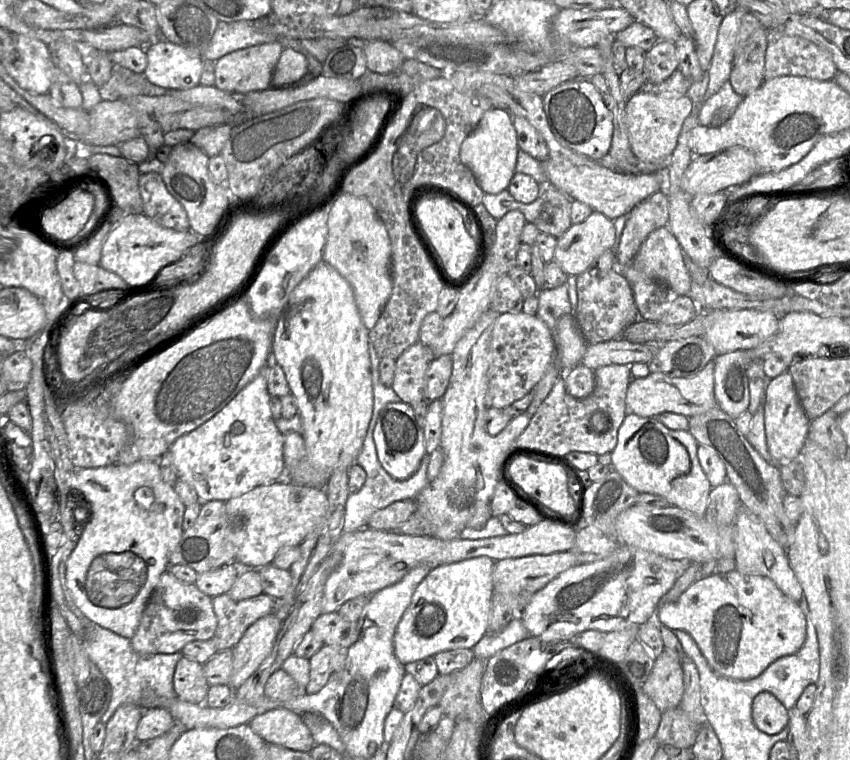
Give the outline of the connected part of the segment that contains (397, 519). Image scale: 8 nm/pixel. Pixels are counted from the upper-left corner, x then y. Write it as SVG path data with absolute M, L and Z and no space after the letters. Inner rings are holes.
M415 499L396 501L373 513L368 528L382 531L397 531L401 524L416 514Z

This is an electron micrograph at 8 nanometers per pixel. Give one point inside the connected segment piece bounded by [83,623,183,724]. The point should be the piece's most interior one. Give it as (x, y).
(147, 681)

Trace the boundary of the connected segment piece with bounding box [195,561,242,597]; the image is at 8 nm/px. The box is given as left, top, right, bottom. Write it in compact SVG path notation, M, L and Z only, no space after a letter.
M233 561L217 569L199 574L195 584L201 592L210 597L227 594L241 569L242 568Z

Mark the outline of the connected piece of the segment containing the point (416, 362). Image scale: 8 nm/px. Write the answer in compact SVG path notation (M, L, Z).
M417 341L396 360L396 370L391 388L404 403L414 406L428 401L425 390L425 374L435 358L430 347Z

